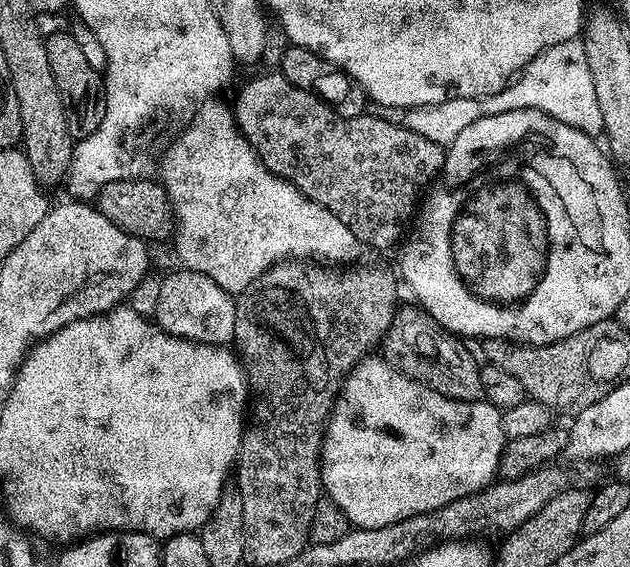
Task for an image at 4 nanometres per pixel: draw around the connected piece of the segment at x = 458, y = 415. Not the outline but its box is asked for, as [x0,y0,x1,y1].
[319,354,507,531]

